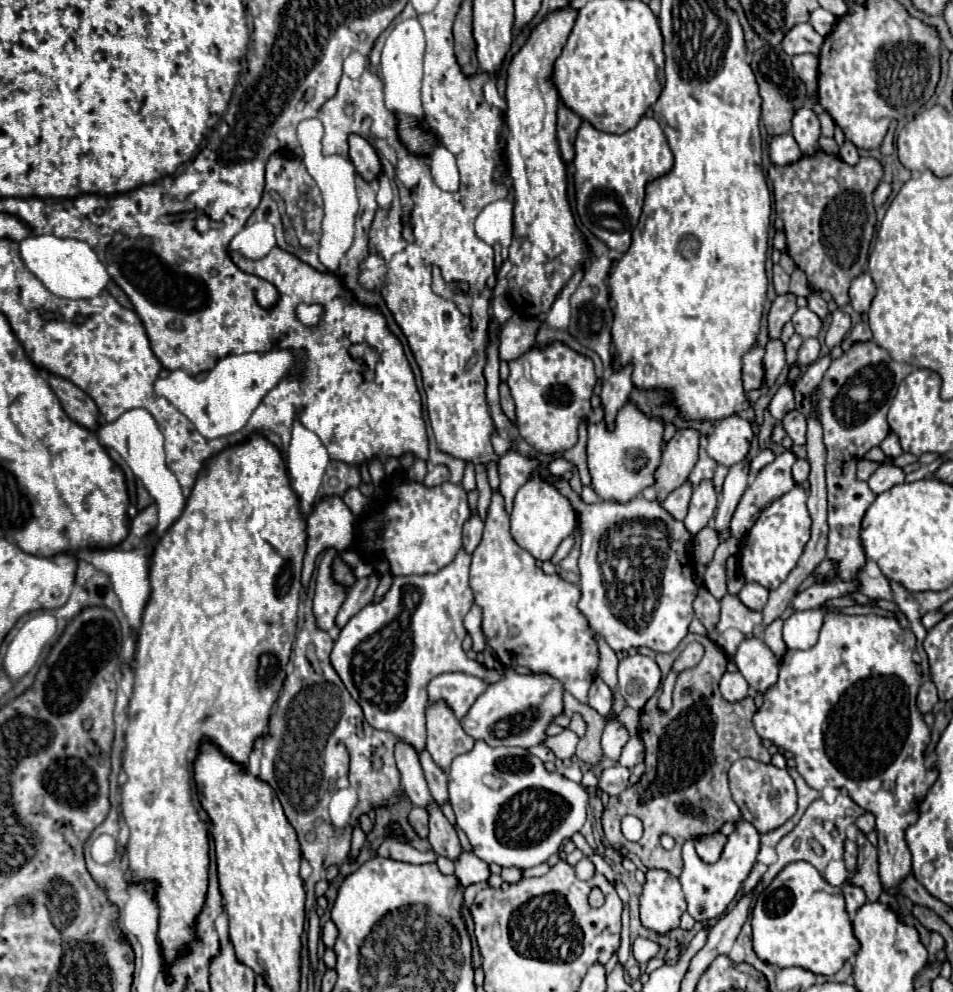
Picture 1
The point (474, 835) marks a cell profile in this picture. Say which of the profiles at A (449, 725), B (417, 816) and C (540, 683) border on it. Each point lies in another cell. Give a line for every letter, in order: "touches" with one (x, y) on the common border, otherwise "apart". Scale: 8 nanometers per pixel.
A: touches (461, 754)
B: apart
C: touches (500, 745)

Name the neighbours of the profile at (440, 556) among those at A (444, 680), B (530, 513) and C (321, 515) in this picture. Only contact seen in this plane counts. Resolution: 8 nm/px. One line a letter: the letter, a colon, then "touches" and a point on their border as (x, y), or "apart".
A: apart
B: apart
C: touches (355, 534)

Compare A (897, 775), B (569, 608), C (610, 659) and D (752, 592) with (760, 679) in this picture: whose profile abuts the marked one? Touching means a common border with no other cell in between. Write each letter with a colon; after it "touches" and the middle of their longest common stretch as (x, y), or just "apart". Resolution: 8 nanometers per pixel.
A: touches (777, 679)
B: apart
C: apart
D: apart

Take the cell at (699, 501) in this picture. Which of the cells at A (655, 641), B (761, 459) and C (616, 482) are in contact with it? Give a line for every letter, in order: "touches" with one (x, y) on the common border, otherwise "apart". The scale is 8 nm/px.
A: touches (686, 529)
B: apart
C: apart

